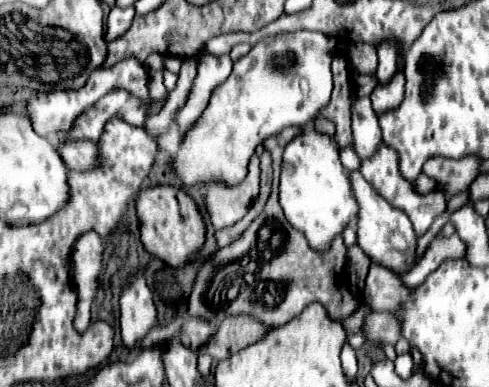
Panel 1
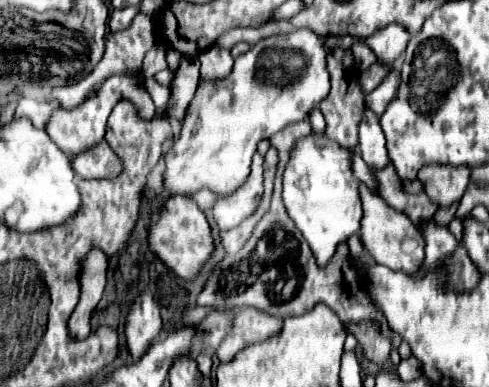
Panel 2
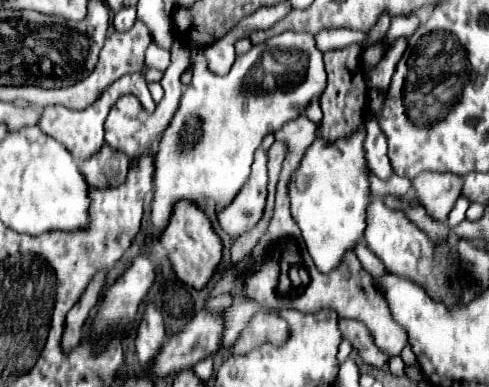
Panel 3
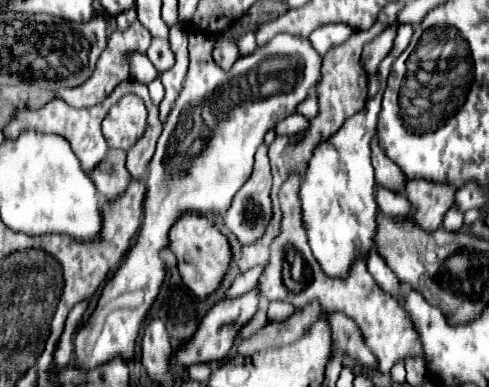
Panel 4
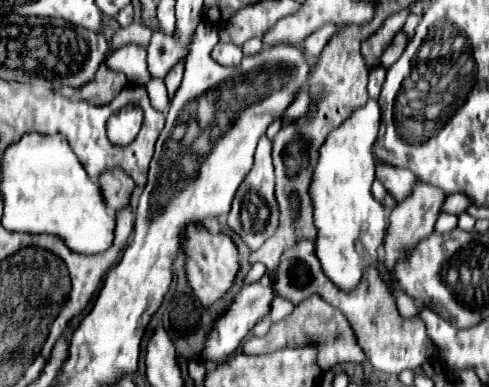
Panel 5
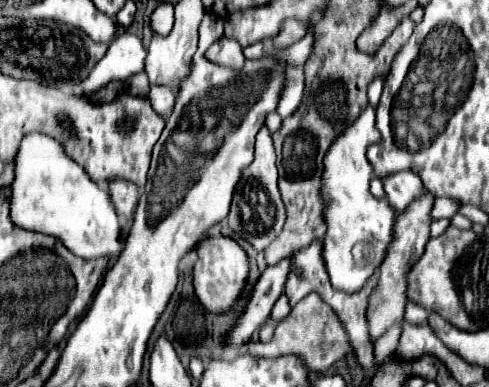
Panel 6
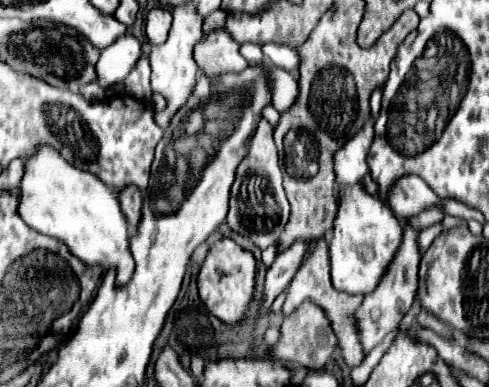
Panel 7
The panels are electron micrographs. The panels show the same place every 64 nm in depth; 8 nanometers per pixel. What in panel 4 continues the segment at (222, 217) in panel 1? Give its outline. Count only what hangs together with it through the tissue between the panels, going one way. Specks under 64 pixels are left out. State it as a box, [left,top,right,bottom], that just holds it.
[224,144,272,242]

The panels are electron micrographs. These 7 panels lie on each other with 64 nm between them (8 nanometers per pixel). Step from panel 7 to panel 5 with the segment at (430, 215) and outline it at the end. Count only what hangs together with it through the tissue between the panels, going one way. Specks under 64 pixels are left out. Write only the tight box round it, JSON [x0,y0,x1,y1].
[442,194,472,216]

